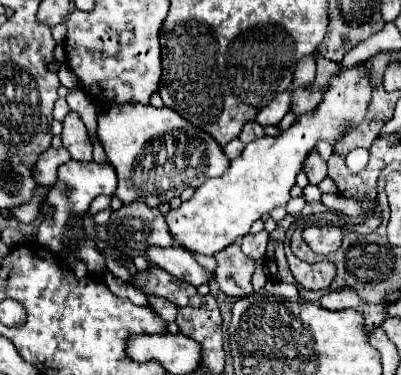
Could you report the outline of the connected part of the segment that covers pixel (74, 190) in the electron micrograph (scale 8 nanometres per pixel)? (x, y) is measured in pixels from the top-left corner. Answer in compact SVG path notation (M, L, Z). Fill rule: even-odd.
M70 160L66 164L62 164L58 168L58 180L54 182L54 186L48 190L46 194L46 206L52 208L52 216L48 216L42 224L40 224L40 232L38 232L38 244L42 246L52 246L52 252L56 254L56 248L62 248L62 234L64 228L70 220L70 216L74 214L84 214L90 208L90 202L100 196L100 194L108 194L112 196L116 190L116 172L112 168L112 164L96 164L96 162L76 162Z

